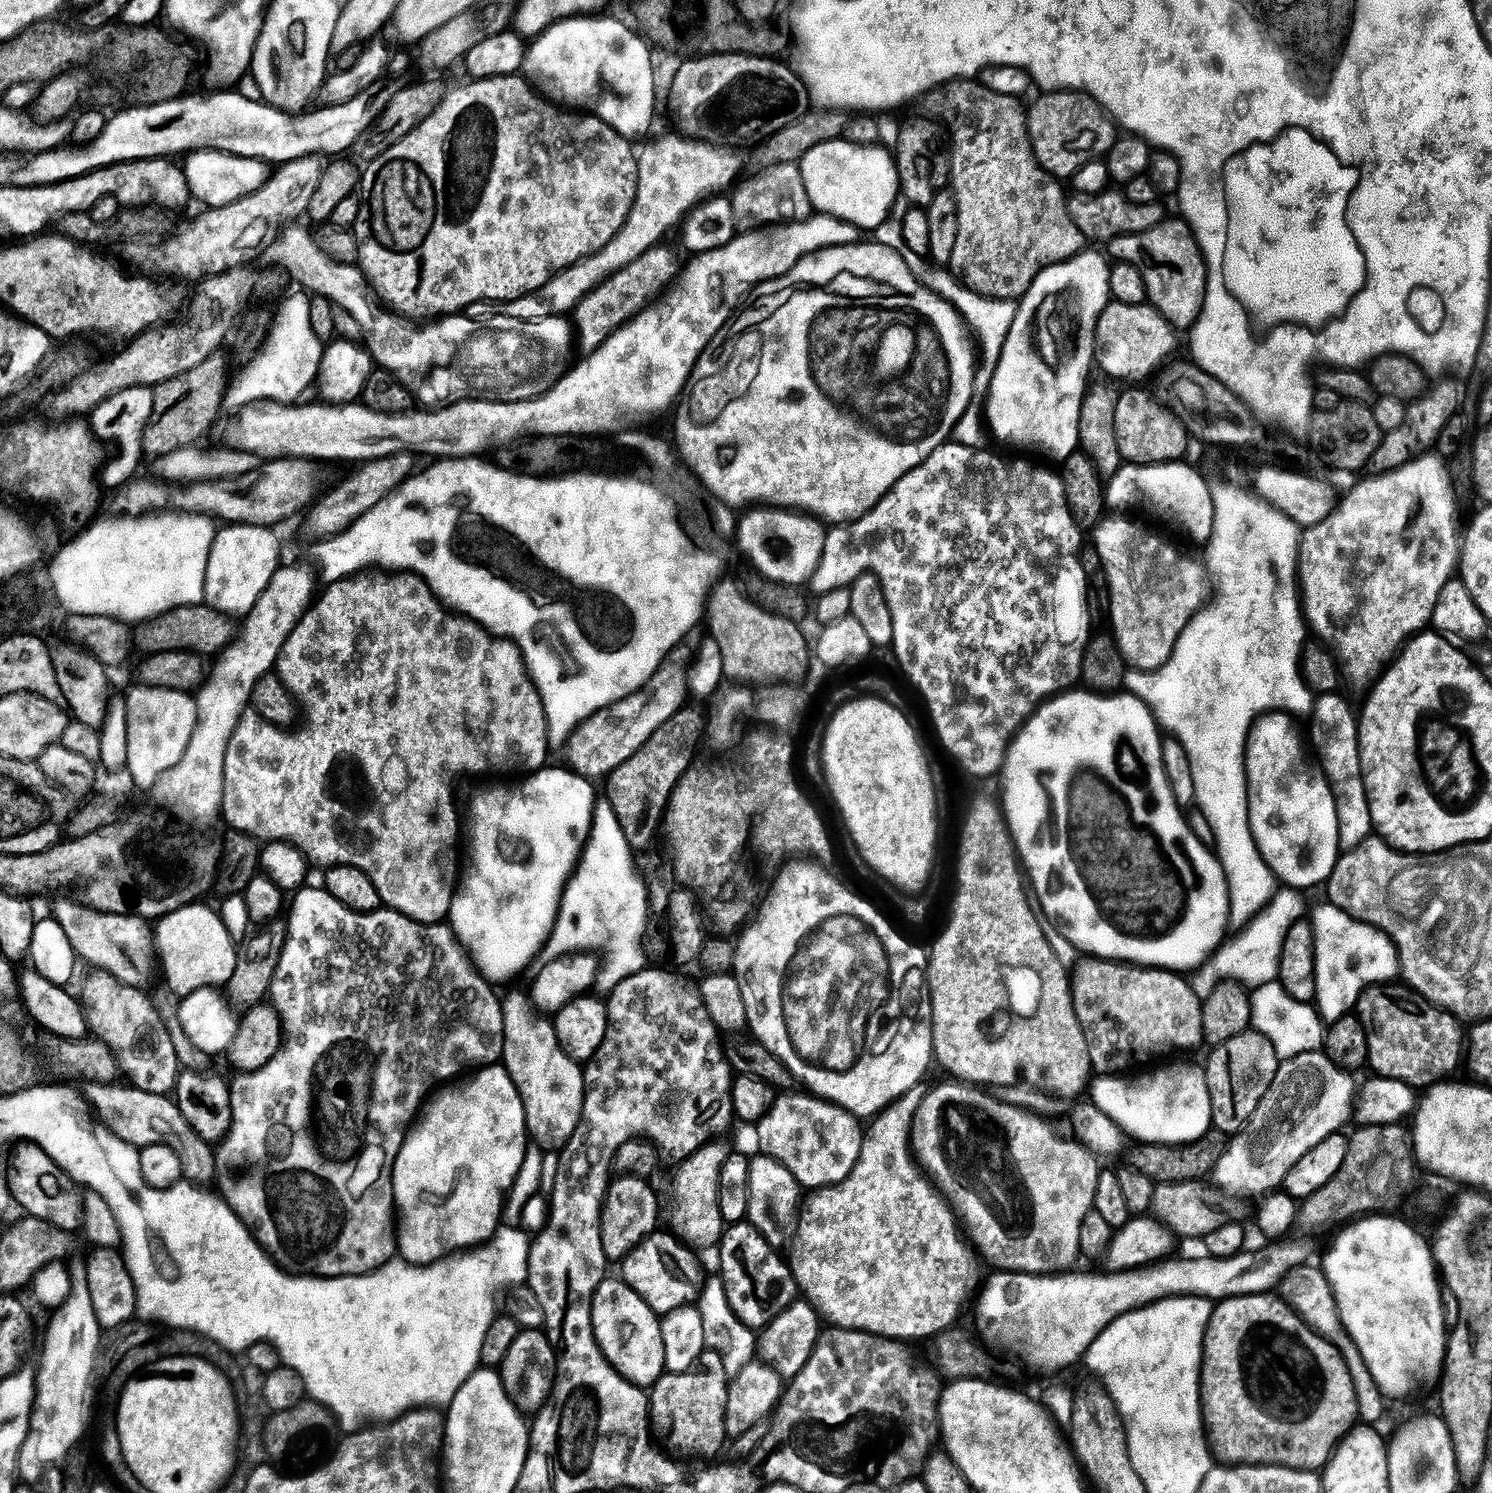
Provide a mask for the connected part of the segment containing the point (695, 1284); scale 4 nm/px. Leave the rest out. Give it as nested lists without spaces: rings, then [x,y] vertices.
[[[657,1230],[647,1236],[622,1262],[624,1283],[629,1284],[657,1314],[669,1314],[695,1305],[706,1283],[706,1275],[700,1269],[700,1256],[675,1235],[665,1232]]]

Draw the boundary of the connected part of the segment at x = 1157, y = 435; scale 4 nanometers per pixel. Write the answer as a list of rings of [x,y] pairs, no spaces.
[[[1132,386],[1129,392],[1120,392],[1116,397],[1116,409],[1114,410],[1114,431],[1118,433],[1118,450],[1120,451],[1121,461],[1129,464],[1175,464],[1183,461],[1188,452],[1190,437],[1188,429],[1170,411],[1165,408],[1151,391],[1143,392],[1142,387]]]

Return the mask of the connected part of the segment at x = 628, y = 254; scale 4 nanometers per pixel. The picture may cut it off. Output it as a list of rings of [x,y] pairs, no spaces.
[[[683,135],[664,136],[661,140],[656,140],[653,144],[648,144],[638,152],[640,162],[640,177],[638,178],[638,190],[636,191],[636,201],[630,210],[630,214],[626,218],[626,222],[622,226],[622,230],[618,230],[618,234],[612,239],[608,245],[602,250],[598,250],[592,256],[580,260],[574,266],[570,266],[570,284],[564,282],[550,281],[550,286],[546,286],[546,290],[537,290],[530,292],[527,296],[518,298],[517,300],[509,300],[503,304],[500,302],[485,302],[483,304],[471,304],[466,309],[469,317],[475,318],[477,321],[484,322],[487,316],[500,316],[504,312],[504,316],[508,322],[531,322],[533,320],[545,320],[551,316],[567,317],[569,314],[575,313],[578,305],[591,294],[590,286],[598,287],[603,280],[608,280],[618,270],[622,270],[626,266],[630,266],[630,262],[634,262],[642,256],[648,256],[651,248],[671,230],[672,227],[679,225],[681,221],[687,217],[688,213],[701,203],[705,198],[715,197],[722,188],[728,187],[740,172],[740,160],[735,151],[727,148],[714,148],[710,144],[702,144],[694,140],[685,138]]]

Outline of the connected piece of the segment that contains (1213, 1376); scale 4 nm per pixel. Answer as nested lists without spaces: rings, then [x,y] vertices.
[[[1265,1294],[1263,1296],[1239,1296],[1229,1300],[1219,1301],[1211,1309],[1204,1329],[1204,1361],[1200,1364],[1200,1405],[1204,1408],[1204,1426],[1208,1434],[1208,1443],[1213,1457],[1221,1465],[1239,1466],[1241,1468],[1289,1468],[1299,1472],[1319,1473],[1332,1455],[1340,1441],[1357,1427],[1360,1411],[1356,1401],[1356,1387],[1348,1373],[1348,1367],[1340,1351],[1335,1348],[1327,1335],[1316,1331],[1312,1325],[1307,1324],[1297,1312],[1281,1300],[1279,1295]]]

